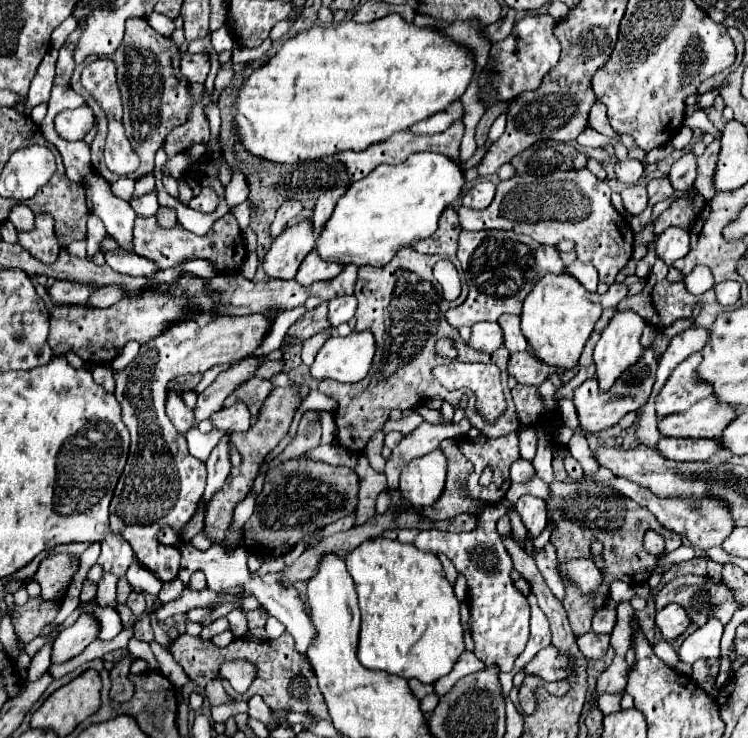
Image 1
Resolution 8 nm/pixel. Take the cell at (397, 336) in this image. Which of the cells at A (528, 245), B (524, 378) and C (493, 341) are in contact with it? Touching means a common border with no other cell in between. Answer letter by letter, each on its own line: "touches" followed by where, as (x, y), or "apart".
A: touches (447, 320)
B: touches (506, 363)
C: touches (480, 350)

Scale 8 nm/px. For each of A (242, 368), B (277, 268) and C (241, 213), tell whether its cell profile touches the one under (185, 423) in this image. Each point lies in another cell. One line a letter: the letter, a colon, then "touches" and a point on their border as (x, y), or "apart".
A: touches (192, 418)
B: apart
C: apart

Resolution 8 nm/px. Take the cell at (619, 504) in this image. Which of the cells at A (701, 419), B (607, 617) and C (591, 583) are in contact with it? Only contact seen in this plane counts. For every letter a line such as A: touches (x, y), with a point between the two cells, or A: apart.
A: apart
B: touches (593, 616)
C: touches (579, 587)

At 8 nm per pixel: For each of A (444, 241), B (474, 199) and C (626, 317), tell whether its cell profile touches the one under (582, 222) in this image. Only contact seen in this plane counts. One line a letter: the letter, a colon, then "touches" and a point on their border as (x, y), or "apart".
A: touches (458, 220)
B: touches (486, 206)
C: apart

